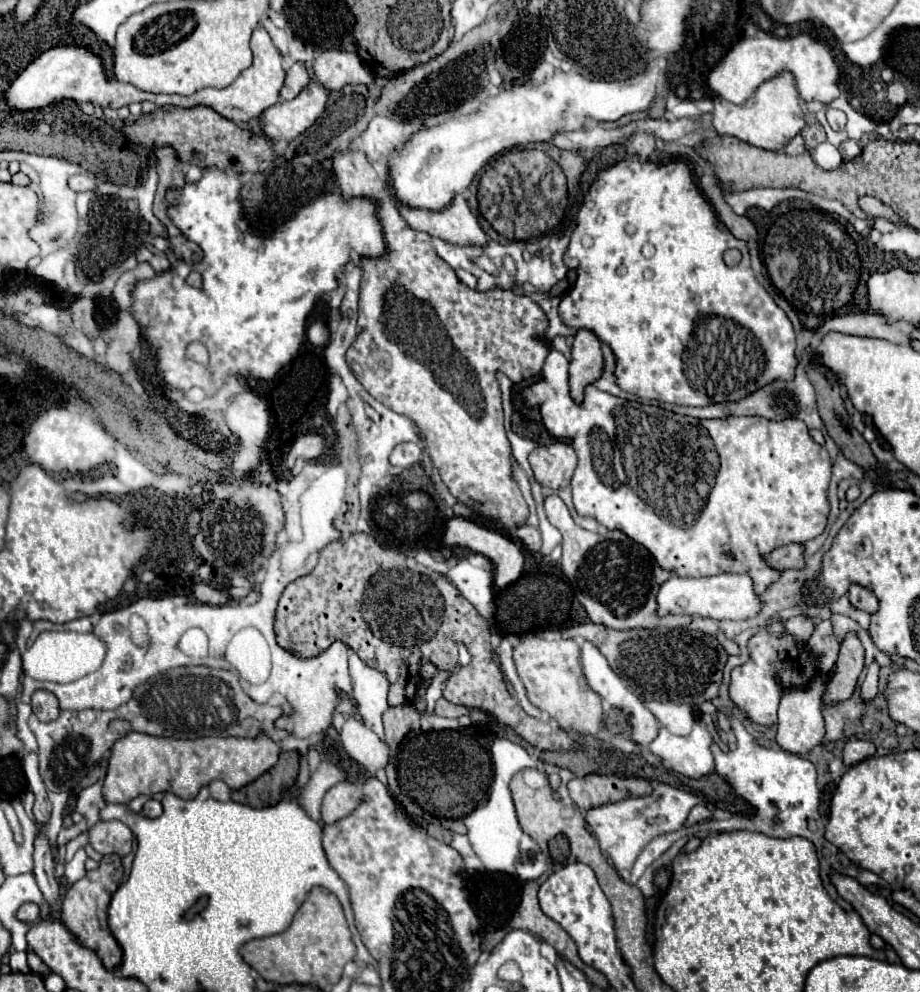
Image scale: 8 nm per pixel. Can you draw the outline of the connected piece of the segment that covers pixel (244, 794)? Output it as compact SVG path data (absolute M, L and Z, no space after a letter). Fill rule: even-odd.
M284 751L278 759L278 763L266 771L264 775L260 775L256 781L252 781L250 785L232 791L232 801L238 803L246 803L252 807L264 807L272 801L276 801L280 797L282 791L286 791L288 787L294 785L296 775L298 775L298 753L296 751Z

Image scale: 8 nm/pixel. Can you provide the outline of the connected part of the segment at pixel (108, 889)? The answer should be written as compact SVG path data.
M104 855L100 861L100 867L96 871L88 871L84 879L76 881L62 901L62 921L64 925L78 937L78 941L96 951L106 969L114 969L122 961L122 947L114 939L114 935L108 929L108 905L112 899L112 893L118 889L122 881L122 861L118 855Z

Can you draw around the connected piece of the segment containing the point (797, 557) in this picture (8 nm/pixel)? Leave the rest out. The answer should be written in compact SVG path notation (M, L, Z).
M792 543L774 549L770 555L766 555L766 561L770 567L786 571L786 569L802 569L804 563L804 545Z

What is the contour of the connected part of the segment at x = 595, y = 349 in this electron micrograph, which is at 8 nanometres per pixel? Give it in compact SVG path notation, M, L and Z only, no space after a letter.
M580 329L574 337L570 361L570 395L576 403L582 401L584 387L596 381L600 371L602 371L600 341L592 331Z

